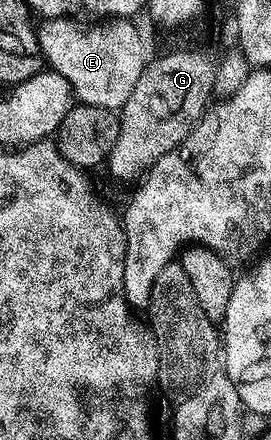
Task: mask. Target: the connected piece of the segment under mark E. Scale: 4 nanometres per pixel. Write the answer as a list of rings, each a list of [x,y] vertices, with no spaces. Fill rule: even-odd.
[[[53,18],[36,27],[39,54],[48,69],[67,80],[78,103],[117,112],[143,76],[147,61],[145,38],[134,24],[130,19],[112,19],[108,24],[97,24],[101,26],[94,30],[84,30],[71,20]]]

